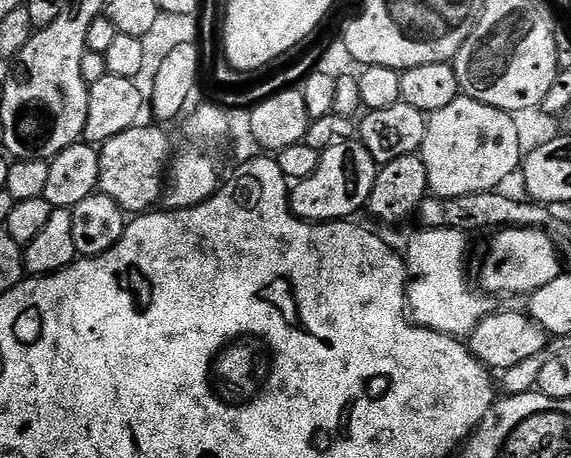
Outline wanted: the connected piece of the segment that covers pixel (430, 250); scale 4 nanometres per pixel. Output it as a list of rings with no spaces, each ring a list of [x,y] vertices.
[[[424,228],[423,230],[419,231],[420,232],[414,233],[413,236],[409,238],[408,252],[405,251],[403,253],[404,264],[408,267],[408,311],[410,313],[411,319],[415,321],[419,327],[428,328],[431,332],[441,332],[447,336],[467,338],[472,335],[474,326],[478,326],[478,322],[482,322],[482,318],[486,318],[488,313],[493,311],[494,308],[493,301],[489,299],[485,293],[479,290],[474,290],[474,288],[472,292],[471,286],[468,285],[468,276],[470,280],[470,272],[467,272],[467,270],[464,269],[464,259],[466,259],[468,256],[468,240],[470,240],[469,233],[459,232],[453,228]]]

